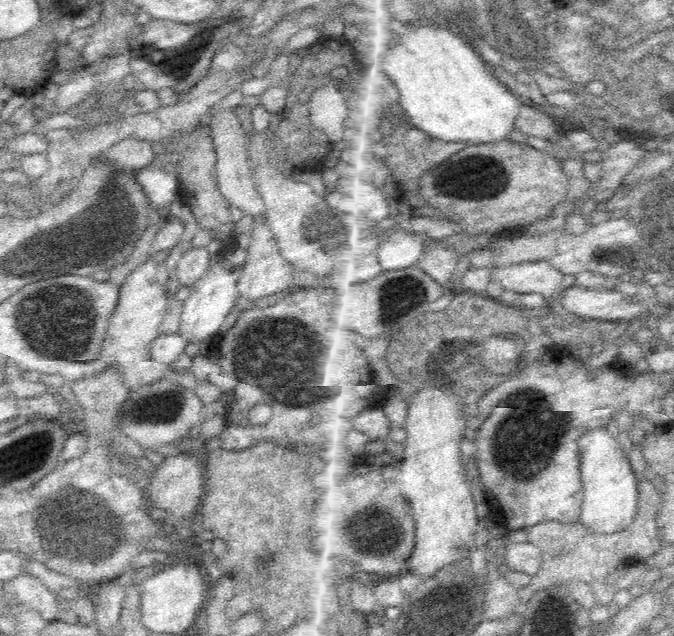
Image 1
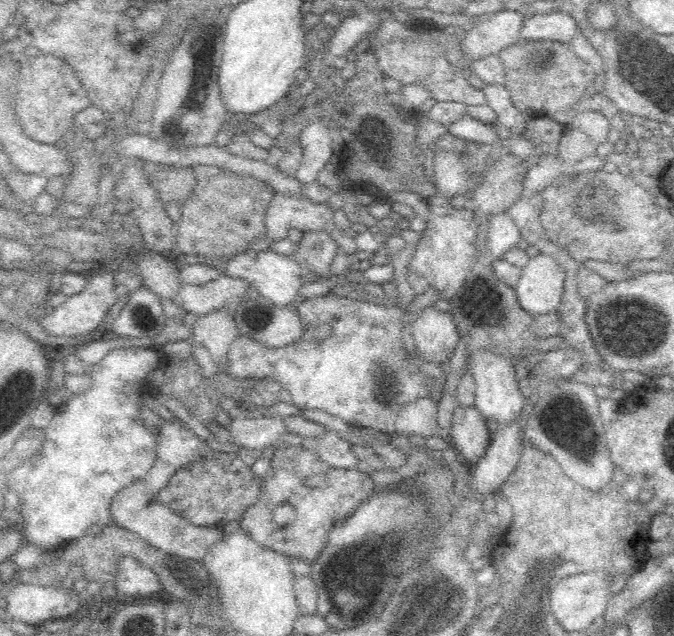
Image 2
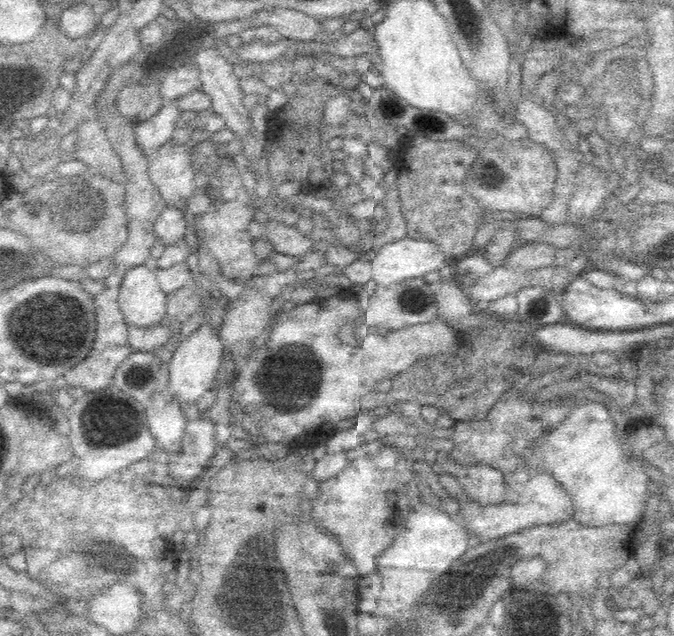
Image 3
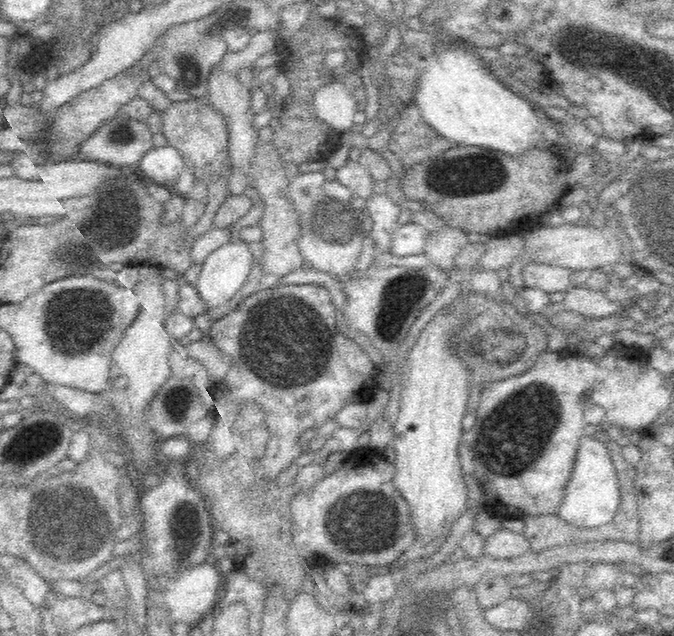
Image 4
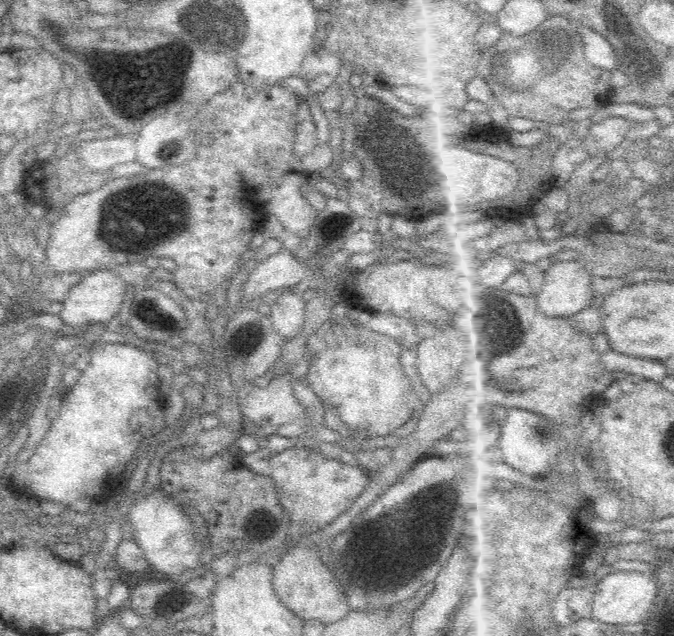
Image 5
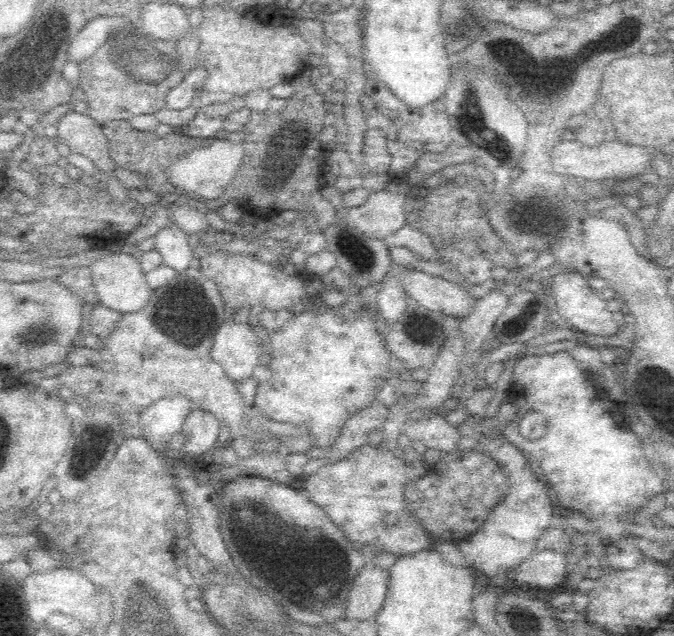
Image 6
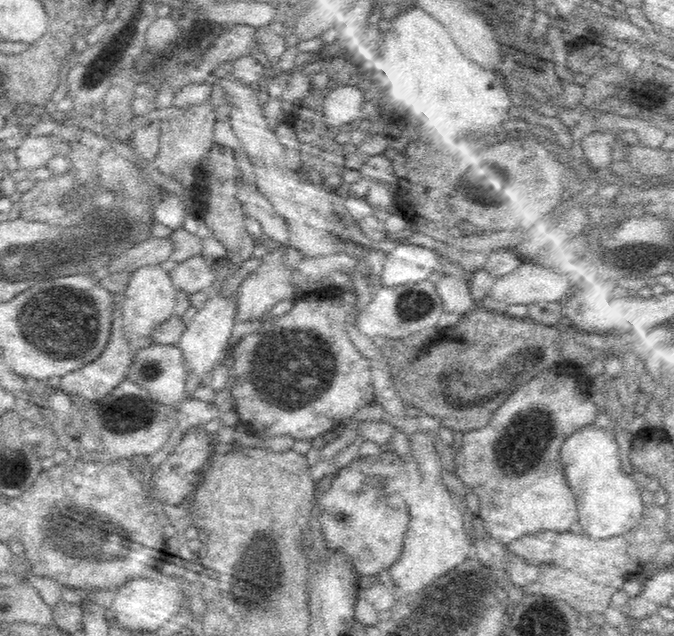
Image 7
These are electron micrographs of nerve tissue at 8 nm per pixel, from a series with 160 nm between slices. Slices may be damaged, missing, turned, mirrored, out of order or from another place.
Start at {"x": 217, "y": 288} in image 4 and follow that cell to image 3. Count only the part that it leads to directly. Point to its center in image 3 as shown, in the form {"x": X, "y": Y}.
{"x": 193, "y": 370}

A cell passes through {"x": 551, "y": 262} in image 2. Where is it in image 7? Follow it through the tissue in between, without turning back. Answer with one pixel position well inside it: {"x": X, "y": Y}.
{"x": 149, "y": 299}

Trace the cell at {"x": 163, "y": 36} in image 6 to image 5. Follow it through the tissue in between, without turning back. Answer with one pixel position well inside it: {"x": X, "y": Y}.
{"x": 519, "y": 16}

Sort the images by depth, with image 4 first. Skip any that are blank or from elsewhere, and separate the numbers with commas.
4, 1, 7, 3, 2, 6, 5

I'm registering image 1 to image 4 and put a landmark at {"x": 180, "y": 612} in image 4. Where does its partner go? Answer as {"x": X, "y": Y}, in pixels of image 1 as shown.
{"x": 185, "y": 610}

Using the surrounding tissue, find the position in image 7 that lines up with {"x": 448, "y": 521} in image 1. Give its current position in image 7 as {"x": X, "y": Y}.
{"x": 441, "y": 528}

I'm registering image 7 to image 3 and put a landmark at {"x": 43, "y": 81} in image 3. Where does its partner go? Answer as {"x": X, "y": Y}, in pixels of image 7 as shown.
{"x": 46, "y": 78}

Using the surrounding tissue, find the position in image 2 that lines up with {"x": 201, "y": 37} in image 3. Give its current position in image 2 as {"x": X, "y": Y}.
{"x": 472, "y": 30}

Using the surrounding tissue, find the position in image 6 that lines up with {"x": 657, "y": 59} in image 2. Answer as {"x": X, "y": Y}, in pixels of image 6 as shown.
{"x": 16, "y": 59}

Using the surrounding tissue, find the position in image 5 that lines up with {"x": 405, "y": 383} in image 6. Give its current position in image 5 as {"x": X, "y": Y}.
{"x": 268, "y": 378}

